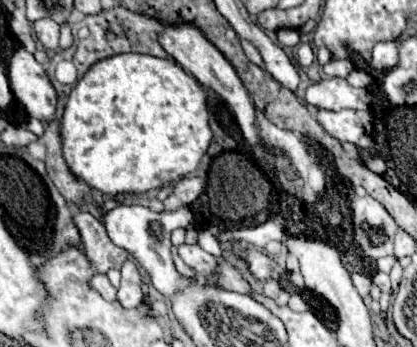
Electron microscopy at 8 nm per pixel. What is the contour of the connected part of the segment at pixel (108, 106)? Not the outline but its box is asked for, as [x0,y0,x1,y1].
[61,54,211,194]

